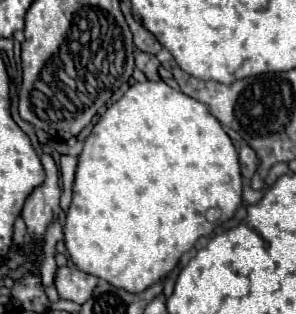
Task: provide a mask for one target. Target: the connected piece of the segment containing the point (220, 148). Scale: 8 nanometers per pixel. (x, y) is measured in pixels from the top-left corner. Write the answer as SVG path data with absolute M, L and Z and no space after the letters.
M146 80L134 84L102 114L84 142L74 196L64 224L68 254L82 272L136 294L166 278L182 254L192 250L202 236L210 236L216 226L232 218L242 204L240 162L230 136L210 114L208 106L188 98L180 90L170 92L168 88L166 82Z

